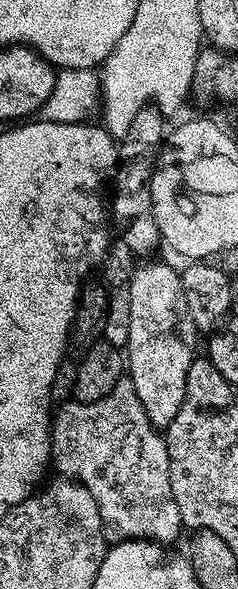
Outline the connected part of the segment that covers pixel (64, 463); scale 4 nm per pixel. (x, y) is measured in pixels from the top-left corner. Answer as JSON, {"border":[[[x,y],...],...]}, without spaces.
{"border":[[[123,375],[109,395],[98,401],[69,399],[57,406],[50,430],[50,456],[55,470],[63,469],[67,478],[77,479],[81,485],[88,487],[88,491],[92,491],[92,499],[96,499],[96,507],[100,507],[103,526],[113,536],[115,533],[118,541],[141,539],[169,546],[174,543],[170,541],[184,533],[180,507],[176,507],[176,499],[172,495],[166,438],[148,419],[129,375]]]}

